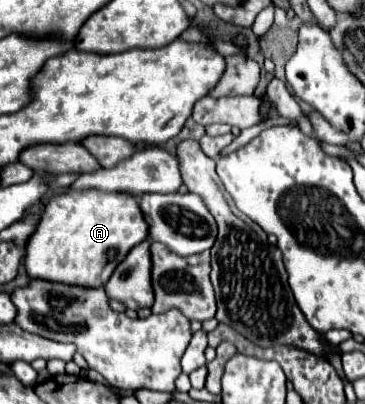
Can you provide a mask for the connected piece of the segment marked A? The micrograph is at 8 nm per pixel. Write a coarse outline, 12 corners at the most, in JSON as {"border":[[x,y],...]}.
{"border":[[69,189],[43,207],[29,277],[97,287],[149,237],[139,197]]}

